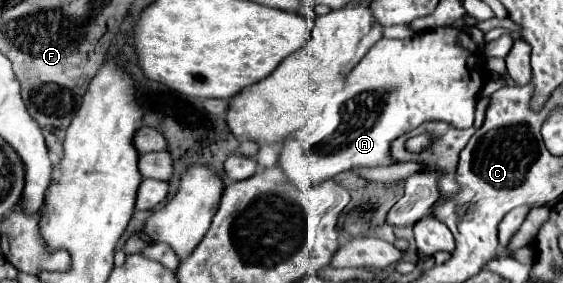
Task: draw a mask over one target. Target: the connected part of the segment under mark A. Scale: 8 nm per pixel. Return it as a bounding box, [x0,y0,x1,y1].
[278,27,484,187]

